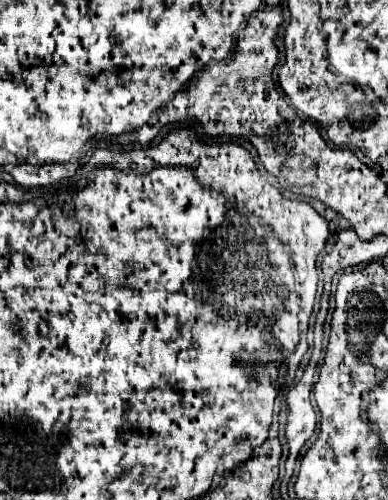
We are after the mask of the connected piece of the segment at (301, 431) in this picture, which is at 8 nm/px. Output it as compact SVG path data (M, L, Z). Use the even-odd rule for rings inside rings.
M317 316L314 324L314 345L312 356L302 375L302 379L296 383L296 387L288 395L288 423L286 423L286 437L290 445L290 461L294 463L296 455L300 453L302 445L314 435L317 417L312 403L310 403L310 391L312 391L312 377L319 363L323 349L323 325L326 316Z

